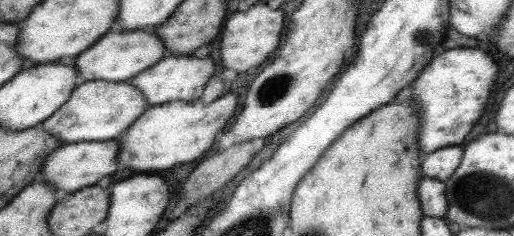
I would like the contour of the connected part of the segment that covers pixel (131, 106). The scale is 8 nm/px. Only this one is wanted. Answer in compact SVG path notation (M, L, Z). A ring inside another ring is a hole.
M132 80L82 81L72 91L70 98L42 126L63 144L120 139L132 123L146 112L148 106L146 97Z

